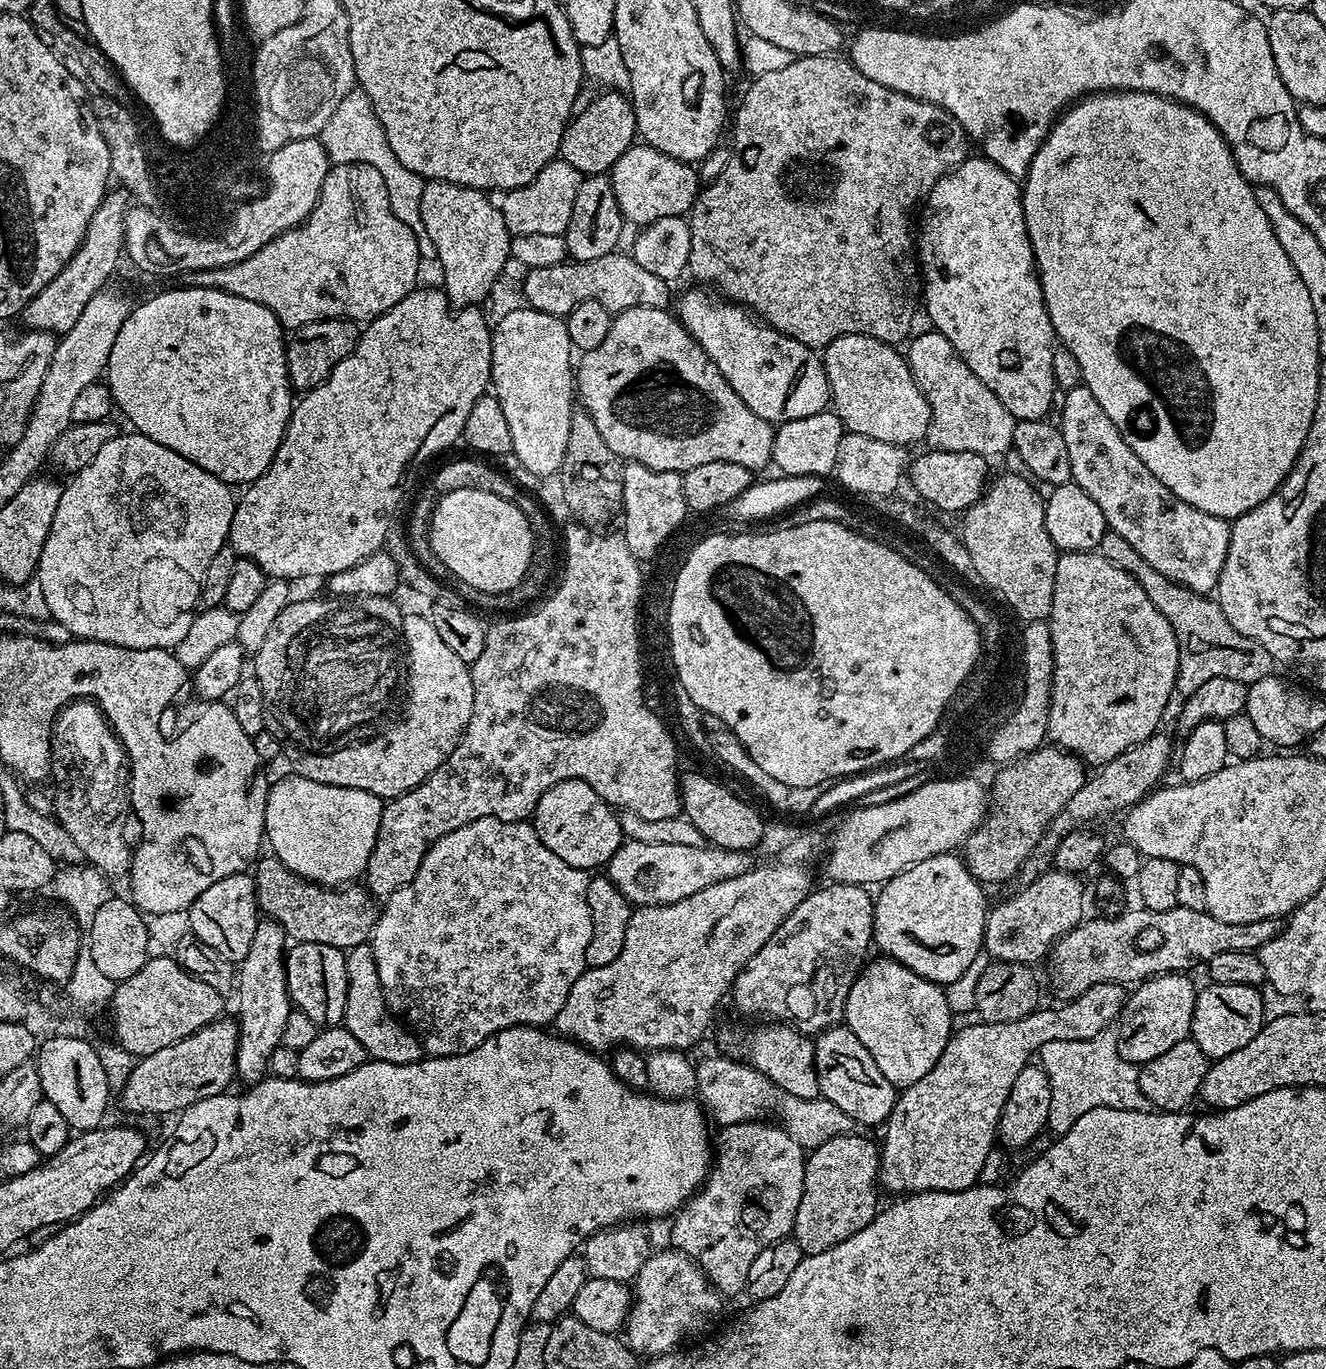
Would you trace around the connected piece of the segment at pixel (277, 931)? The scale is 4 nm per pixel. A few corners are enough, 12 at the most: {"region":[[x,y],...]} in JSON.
{"region":[[261,919],[238,964],[236,1080],[269,1075],[294,1010],[286,937]]}

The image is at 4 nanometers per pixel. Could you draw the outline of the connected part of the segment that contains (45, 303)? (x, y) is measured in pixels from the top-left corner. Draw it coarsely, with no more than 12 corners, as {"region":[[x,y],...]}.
{"region":[[112,190],[80,248],[27,304],[23,327],[63,334],[109,283],[130,200]]}

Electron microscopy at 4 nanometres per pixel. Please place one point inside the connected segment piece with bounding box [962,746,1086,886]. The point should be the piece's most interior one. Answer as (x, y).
(1028, 792)

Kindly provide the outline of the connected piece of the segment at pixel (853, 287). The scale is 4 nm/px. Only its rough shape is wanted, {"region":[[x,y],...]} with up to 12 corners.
{"region":[[840,54],[751,81],[693,281],[823,350],[922,304],[970,155]]}

